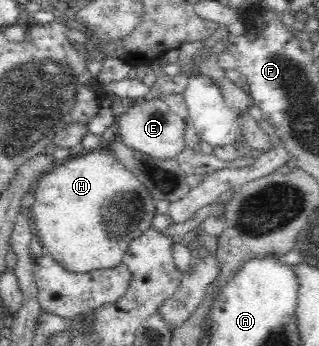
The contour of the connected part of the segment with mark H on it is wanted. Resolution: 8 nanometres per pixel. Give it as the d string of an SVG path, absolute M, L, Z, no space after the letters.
M102 147L53 165L33 191L32 211L43 250L76 273L116 267L128 243L150 229L156 213L157 200L112 152Z

